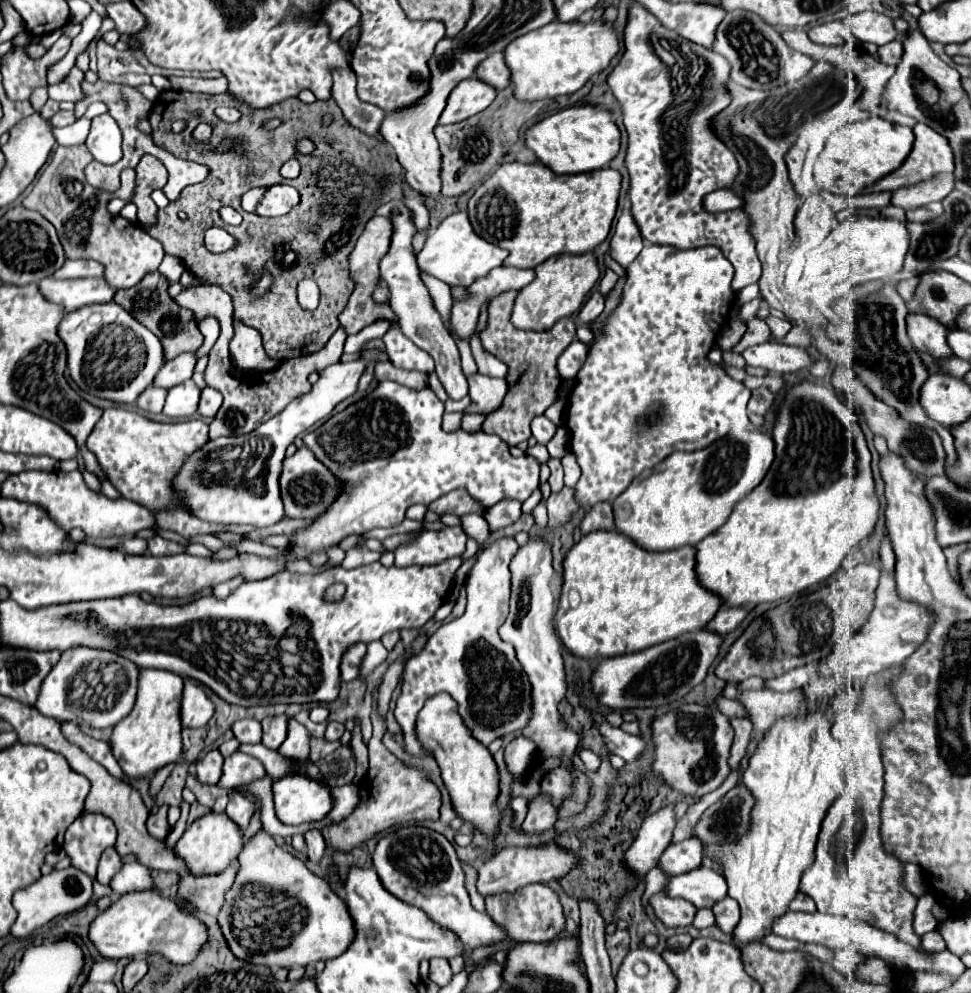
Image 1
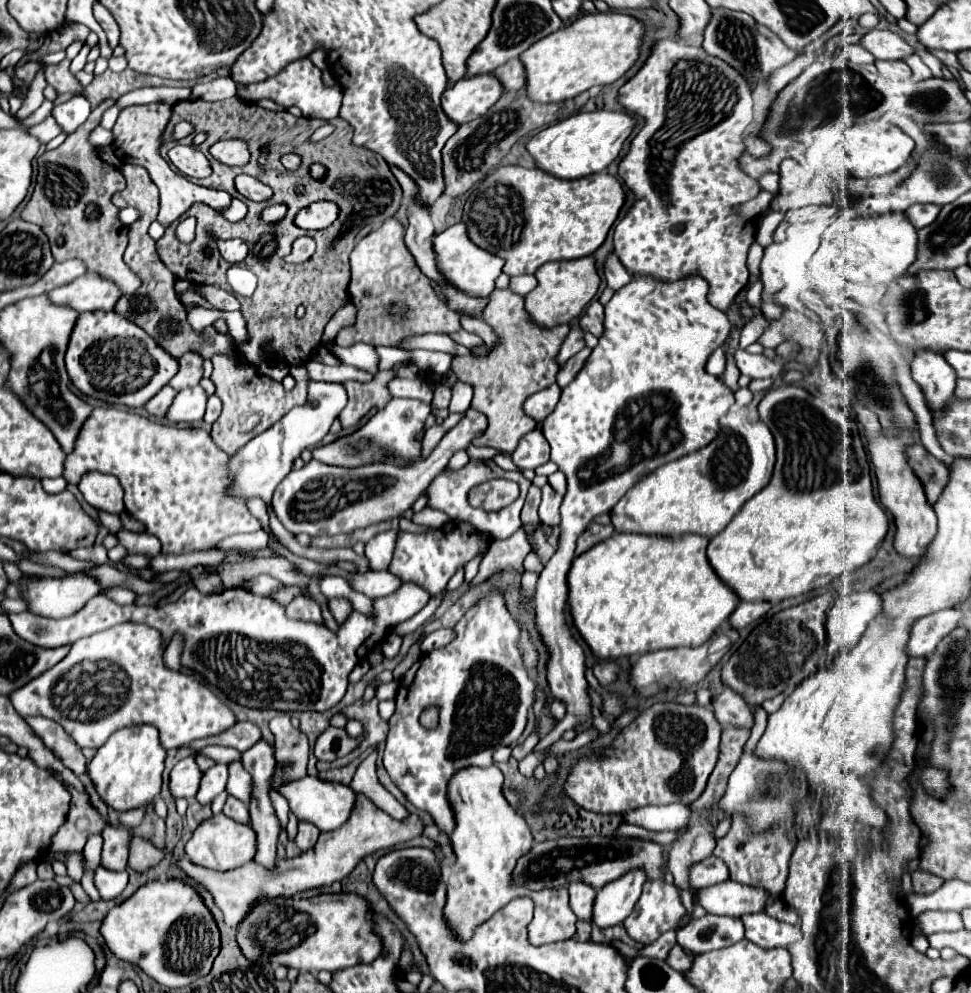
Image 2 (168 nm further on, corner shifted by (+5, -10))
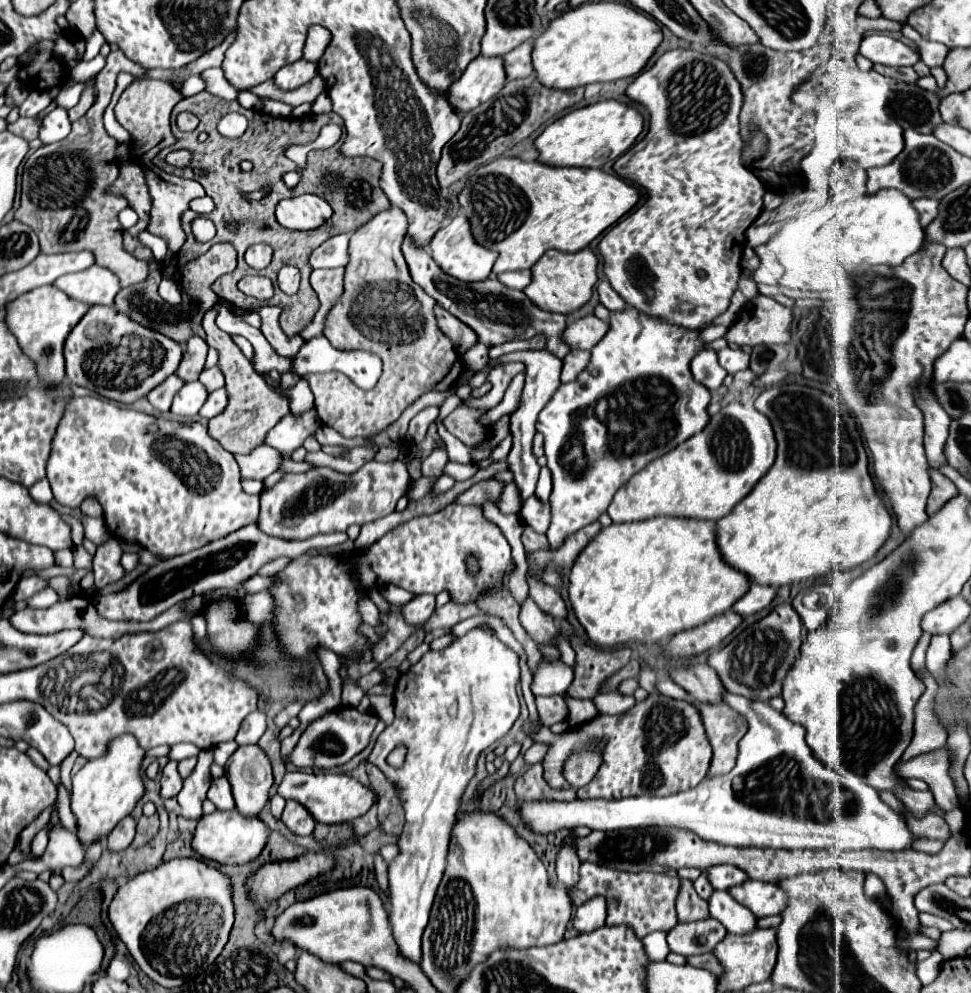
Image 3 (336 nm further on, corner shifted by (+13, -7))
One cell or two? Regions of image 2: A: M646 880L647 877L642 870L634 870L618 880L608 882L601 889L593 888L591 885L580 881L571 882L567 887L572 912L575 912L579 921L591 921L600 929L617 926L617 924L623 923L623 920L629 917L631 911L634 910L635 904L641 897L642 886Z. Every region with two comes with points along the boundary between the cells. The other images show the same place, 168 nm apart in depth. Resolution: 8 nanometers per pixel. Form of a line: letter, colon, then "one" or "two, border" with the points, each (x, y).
A: two, border (597, 889), (592, 903), (590, 920)

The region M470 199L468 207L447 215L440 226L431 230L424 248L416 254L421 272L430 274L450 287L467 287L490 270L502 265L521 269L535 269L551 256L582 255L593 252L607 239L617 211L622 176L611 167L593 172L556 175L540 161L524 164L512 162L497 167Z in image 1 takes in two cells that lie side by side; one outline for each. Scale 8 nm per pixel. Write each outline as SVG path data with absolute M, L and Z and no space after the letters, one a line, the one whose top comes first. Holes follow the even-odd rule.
M540 161L497 167L470 199L465 200L477 236L508 252L503 265L535 269L551 256L593 252L607 239L617 211L622 176L611 167L556 175Z
M459 209L447 216L440 226L431 230L424 248L416 254L421 272L430 274L450 287L467 287L490 273L490 270L503 265L508 252L477 236L465 209Z

